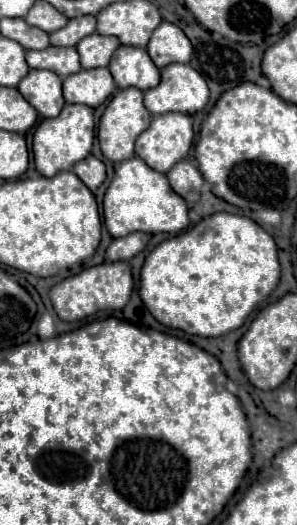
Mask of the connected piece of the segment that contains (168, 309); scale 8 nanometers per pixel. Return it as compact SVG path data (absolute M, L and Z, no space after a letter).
M215 213L201 219L195 227L161 241L145 259L141 269L139 297L149 313L171 329L181 329L191 335L219 337L245 323L253 309L267 299L267 295L279 283L277 245L255 221L231 213Z

